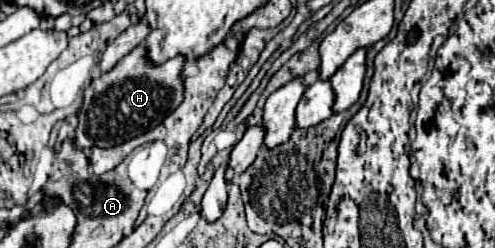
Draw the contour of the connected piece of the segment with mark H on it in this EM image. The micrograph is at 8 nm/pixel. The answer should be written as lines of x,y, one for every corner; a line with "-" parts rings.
139,44
111,72
95,78
85,90
85,102
79,110
79,126
73,136
75,148
111,148
159,126
183,100
183,60
183,56
177,56
161,66
153,66

